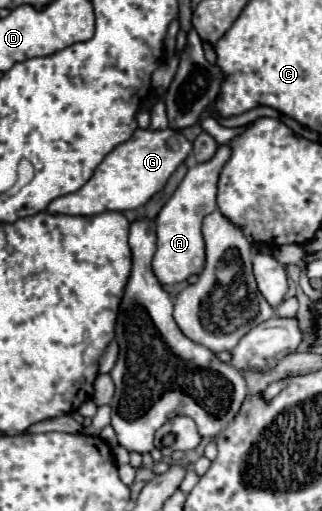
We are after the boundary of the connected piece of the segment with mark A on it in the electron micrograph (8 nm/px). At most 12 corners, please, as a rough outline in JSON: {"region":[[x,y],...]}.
{"region":[[232,148],[188,168],[156,216],[162,284],[204,270],[200,228]]}

